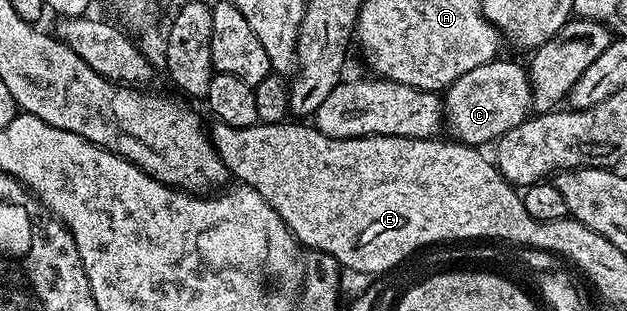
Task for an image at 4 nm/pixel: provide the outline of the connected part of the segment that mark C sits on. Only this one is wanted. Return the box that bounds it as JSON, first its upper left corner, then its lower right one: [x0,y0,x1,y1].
[443,60,533,146]

